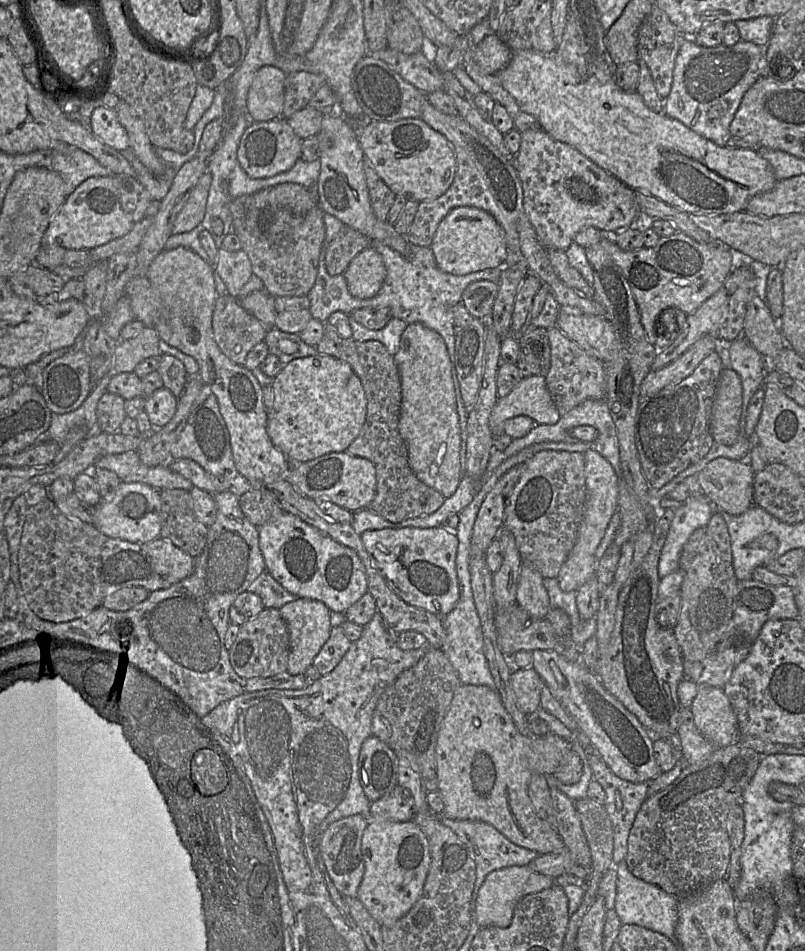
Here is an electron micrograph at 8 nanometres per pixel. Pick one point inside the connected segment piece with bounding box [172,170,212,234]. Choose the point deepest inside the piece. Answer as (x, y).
(193, 212)

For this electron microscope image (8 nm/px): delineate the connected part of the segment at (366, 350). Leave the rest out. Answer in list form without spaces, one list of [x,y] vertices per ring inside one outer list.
[[[324,323],[324,326],[323,337],[316,345],[317,352],[347,362],[359,377],[365,392],[366,420],[346,451],[350,455],[370,460],[375,466],[376,494],[367,509],[393,523],[435,512],[445,498],[413,473],[408,464],[407,447],[399,434],[401,382],[393,355],[378,340],[344,339],[329,323]]]

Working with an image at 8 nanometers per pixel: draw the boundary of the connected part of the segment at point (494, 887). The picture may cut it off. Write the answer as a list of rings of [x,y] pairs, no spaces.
[[[529,865],[509,866],[490,872],[484,879],[475,904],[475,914],[481,928],[499,927],[507,928],[513,919],[513,912],[524,896],[540,892],[555,884],[555,879],[534,871]]]

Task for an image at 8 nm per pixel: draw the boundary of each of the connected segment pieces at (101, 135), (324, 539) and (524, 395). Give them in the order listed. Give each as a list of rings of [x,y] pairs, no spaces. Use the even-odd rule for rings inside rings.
[[[97,106],[90,118],[90,129],[98,139],[118,151],[129,147],[128,134],[119,122],[115,109]]]
[[[283,512],[258,527],[258,531],[266,570],[288,592],[321,601],[330,611],[341,613],[367,592],[365,568],[356,552],[299,517]]]
[[[534,375],[522,378],[507,396],[498,397],[489,417],[492,435],[504,434],[504,422],[517,416],[527,416],[537,425],[554,425],[560,420],[545,377]]]

